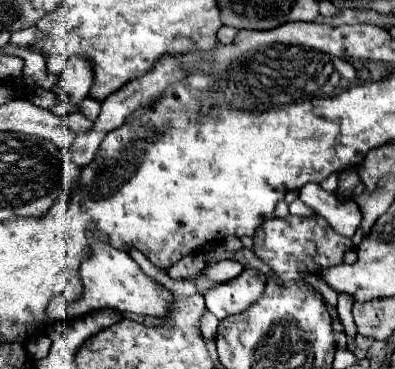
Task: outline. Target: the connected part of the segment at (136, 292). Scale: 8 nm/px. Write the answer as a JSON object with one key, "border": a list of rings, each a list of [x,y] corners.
{"border":[[[87,230],[87,238],[91,242],[91,256],[83,262],[79,270],[83,294],[71,304],[67,304],[61,296],[53,296],[47,304],[47,316],[51,320],[59,321],[83,316],[93,310],[111,308],[117,312],[135,312],[143,316],[163,318],[163,312],[167,312],[169,308],[171,294],[163,286],[159,286],[155,280],[151,280],[147,274],[143,274],[139,264],[125,250],[117,250],[105,244],[103,240],[95,240],[93,232],[89,230]]]}

